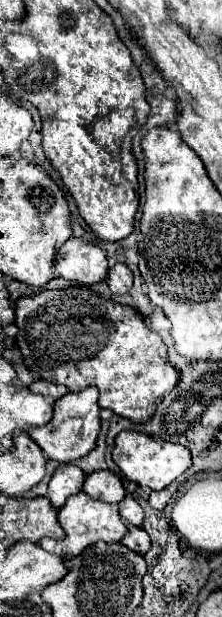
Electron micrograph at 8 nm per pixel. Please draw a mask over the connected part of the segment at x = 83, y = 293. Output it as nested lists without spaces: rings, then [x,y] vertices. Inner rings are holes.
[[[70,287],[60,291],[40,291],[32,297],[16,301],[16,343],[24,355],[26,367],[38,377],[52,383],[62,383],[70,391],[82,391],[88,385],[96,385],[100,391],[98,405],[110,409],[116,415],[134,423],[148,421],[160,401],[176,387],[178,371],[170,365],[166,345],[152,333],[138,311],[126,305],[118,305],[88,289]]]

